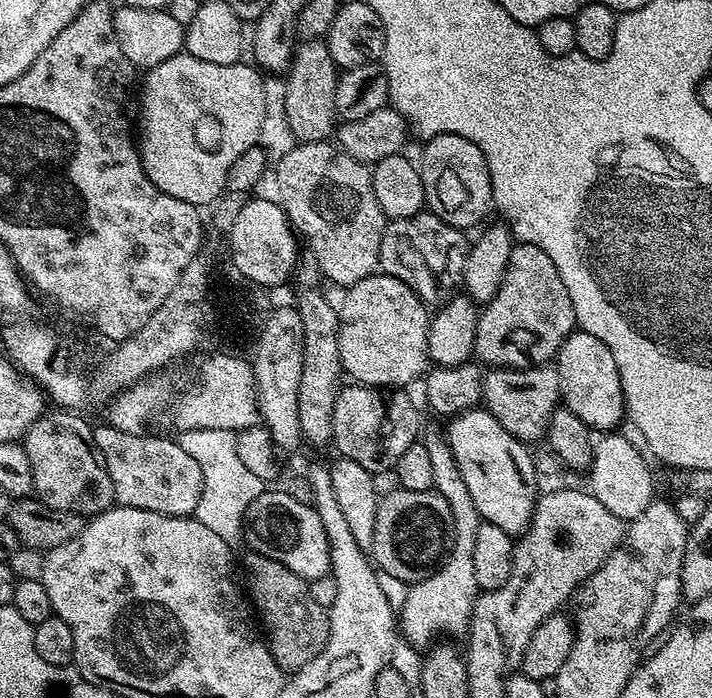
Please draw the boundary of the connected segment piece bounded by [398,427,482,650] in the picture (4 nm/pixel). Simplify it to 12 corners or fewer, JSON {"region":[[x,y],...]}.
{"region":[[425,427],[452,547],[409,587],[399,635],[417,650],[467,633],[482,522],[445,433]]}

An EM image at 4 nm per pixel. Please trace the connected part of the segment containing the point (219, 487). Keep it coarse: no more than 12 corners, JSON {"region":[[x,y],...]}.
{"region":[[228,430],[178,442],[202,469],[194,518],[239,543],[248,475]]}

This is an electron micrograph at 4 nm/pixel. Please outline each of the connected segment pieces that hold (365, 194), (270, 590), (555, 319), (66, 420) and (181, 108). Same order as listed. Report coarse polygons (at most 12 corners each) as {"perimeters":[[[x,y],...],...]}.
{"perimeters":[[[332,142],[275,161],[275,199],[321,277],[380,263],[369,165]],[[254,551],[243,583],[284,673],[329,640],[309,583]],[[512,245],[480,312],[489,369],[544,366],[576,327],[546,250]],[[45,411],[22,443],[35,498],[91,518],[116,495],[93,425]],[[187,52],[149,69],[138,147],[162,194],[208,206],[259,145],[261,69]]]}

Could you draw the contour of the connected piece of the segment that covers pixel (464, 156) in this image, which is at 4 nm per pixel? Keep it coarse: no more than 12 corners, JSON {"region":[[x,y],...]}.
{"region":[[431,137],[418,167],[427,211],[469,230],[493,207],[486,154]]}

